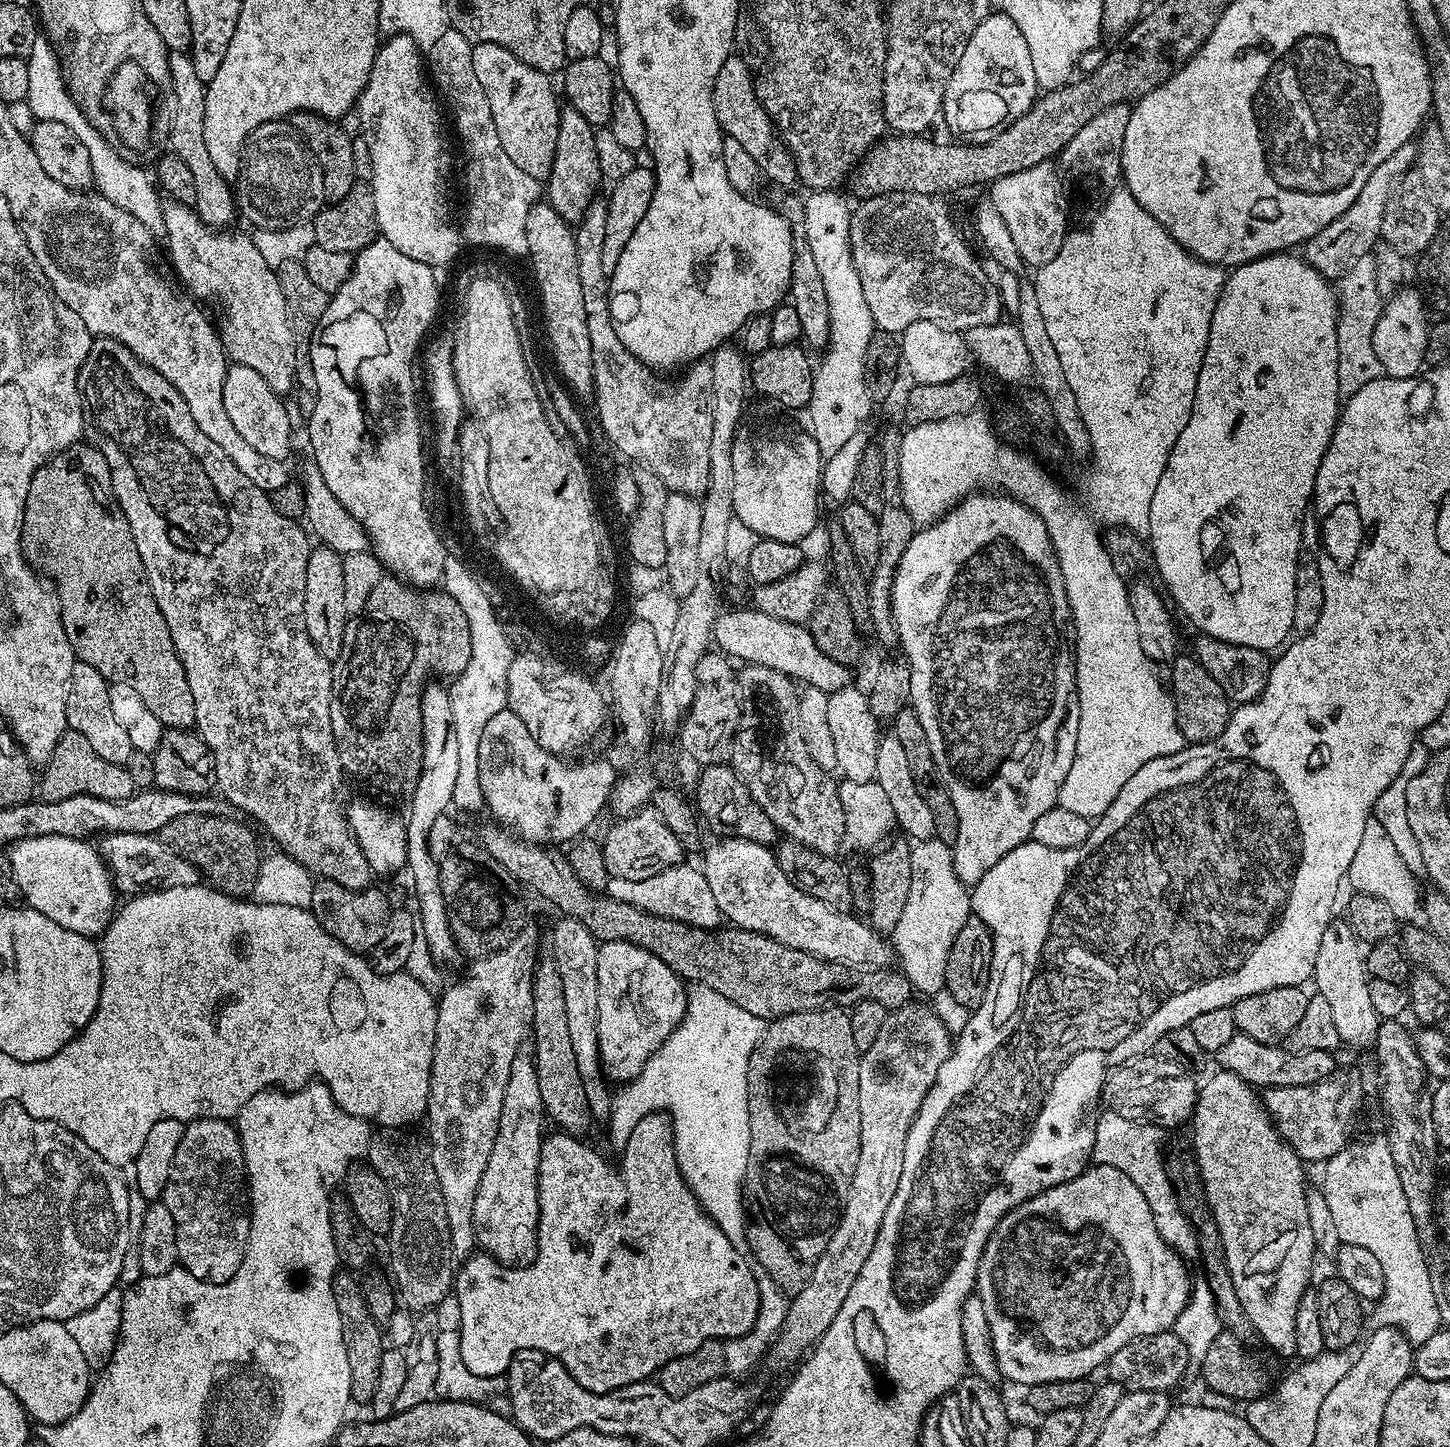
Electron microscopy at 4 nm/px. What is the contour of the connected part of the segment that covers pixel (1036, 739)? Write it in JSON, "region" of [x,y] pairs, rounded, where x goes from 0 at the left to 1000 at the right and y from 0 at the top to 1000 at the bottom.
{"region":[[[687,341],[666,343],[648,359],[630,367],[628,377],[625,377],[625,383],[622,383],[622,388],[615,406],[615,428],[618,431],[618,436],[623,436],[623,442],[620,444],[620,447],[629,464],[628,487],[639,504],[641,521],[644,521],[644,527],[661,563],[661,579],[656,584],[656,589],[657,601],[666,612],[672,612],[677,604],[680,604],[683,598],[691,596],[697,587],[710,583],[713,568],[716,568],[721,560],[729,558],[732,540],[735,540],[735,535],[738,535],[738,529],[741,527],[745,496],[745,486],[742,479],[742,452],[741,442],[738,439],[735,405],[732,402],[732,394],[726,379],[724,369],[719,358],[712,351],[694,341],[684,342]]]}

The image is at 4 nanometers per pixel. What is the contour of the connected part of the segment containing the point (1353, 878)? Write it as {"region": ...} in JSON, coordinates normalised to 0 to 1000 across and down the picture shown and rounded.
{"region":[[[949,566],[944,567],[942,574],[939,574],[939,582],[937,582],[937,587],[934,590],[934,596],[931,596],[928,608],[930,612],[933,611],[935,616],[953,621],[953,623],[956,623],[956,626],[961,629],[963,636],[974,637],[976,636],[974,636],[976,633],[980,632],[981,615],[977,612],[977,606],[974,605],[972,601],[970,600],[963,585],[959,582],[958,577]]]}

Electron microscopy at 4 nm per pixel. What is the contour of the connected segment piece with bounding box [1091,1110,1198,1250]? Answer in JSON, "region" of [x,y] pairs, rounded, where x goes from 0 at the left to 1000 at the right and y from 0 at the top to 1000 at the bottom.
{"region":[[[763,767],[759,768],[756,771],[756,779],[759,780],[759,785],[754,784],[752,804],[759,804],[761,802],[761,793],[764,793],[764,802],[767,802],[767,806],[774,809],[774,811],[777,811],[777,814],[779,814],[779,817],[782,817],[782,820],[788,822],[796,839],[796,845],[799,847],[800,854],[803,858],[812,864],[817,864],[817,862],[821,862],[821,860],[823,862],[826,859],[826,854],[823,849],[822,844],[815,837],[812,824],[806,814],[805,807],[800,810],[801,807],[804,806],[803,797],[797,799],[797,788],[803,791],[803,783],[797,785],[797,782],[786,782],[786,780],[783,780],[783,774],[781,777],[778,777],[779,774],[779,773],[774,773],[767,777],[767,768]]]}

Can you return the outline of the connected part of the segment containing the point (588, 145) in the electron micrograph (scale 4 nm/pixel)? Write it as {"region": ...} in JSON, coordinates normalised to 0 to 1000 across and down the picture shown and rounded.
{"region":[[[394,73],[386,75],[386,92],[383,109],[377,125],[377,138],[390,153],[395,156],[399,155],[404,148],[408,138],[412,138],[411,133],[415,128],[414,115],[412,115],[412,104],[411,103],[411,88],[399,76]]]}

